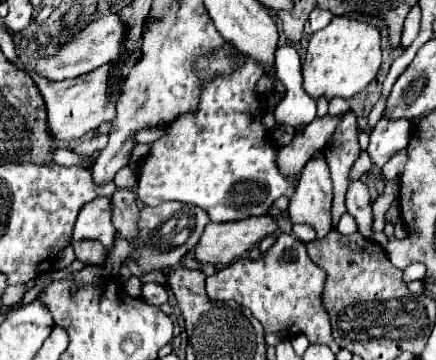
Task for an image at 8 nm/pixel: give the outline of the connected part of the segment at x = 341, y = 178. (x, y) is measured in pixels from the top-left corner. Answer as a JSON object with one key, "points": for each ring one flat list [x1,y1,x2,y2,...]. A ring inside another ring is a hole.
{"points":[[348,112,348,116,344,116,342,122,338,124,328,146,324,148,324,156,330,166,332,184,334,184,334,202,332,202,332,224,334,226,338,224,340,216,346,212,344,194,350,184,348,174,350,174,350,168,356,162,358,154,360,154,358,124,356,124,356,116]]}

